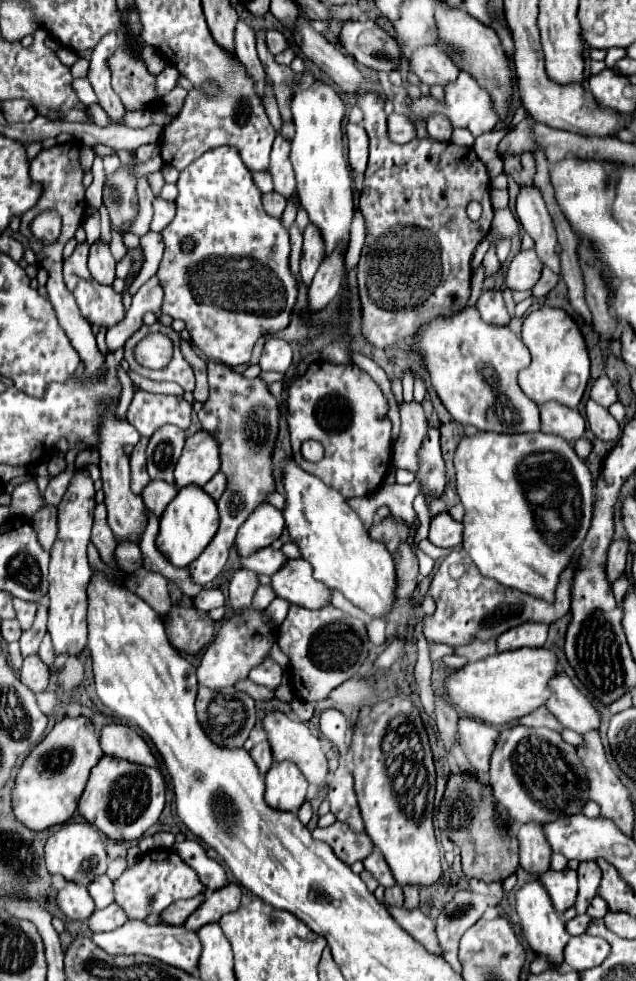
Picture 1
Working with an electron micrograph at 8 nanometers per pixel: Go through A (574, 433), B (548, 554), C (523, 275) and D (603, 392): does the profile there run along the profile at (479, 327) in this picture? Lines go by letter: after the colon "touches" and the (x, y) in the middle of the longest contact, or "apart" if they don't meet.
A: touches (540, 417)
B: touches (509, 433)
C: apart
D: apart

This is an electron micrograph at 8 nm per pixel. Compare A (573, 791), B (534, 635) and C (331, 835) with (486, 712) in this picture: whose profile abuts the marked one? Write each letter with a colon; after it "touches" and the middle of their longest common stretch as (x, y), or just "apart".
A: touches (509, 724)
B: touches (520, 648)
C: apart

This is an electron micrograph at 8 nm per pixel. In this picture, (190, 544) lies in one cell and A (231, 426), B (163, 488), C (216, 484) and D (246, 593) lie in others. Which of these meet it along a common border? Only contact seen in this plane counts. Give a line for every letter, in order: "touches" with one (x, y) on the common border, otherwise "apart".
A: touches (213, 535)
B: touches (169, 503)
C: touches (208, 494)
D: apart

